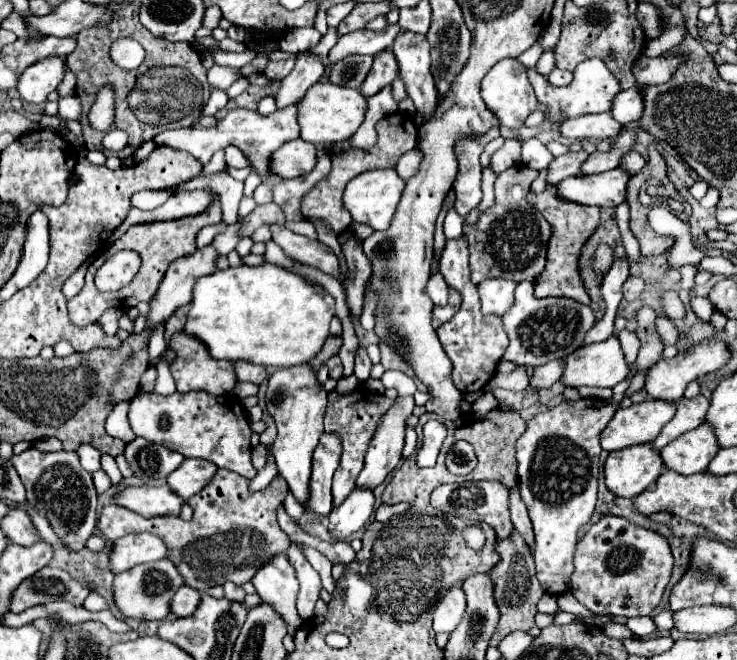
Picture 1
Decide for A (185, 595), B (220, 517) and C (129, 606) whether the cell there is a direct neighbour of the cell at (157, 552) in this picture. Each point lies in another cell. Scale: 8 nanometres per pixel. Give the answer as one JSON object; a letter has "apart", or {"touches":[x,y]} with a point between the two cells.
{"A":"apart","B":{"touches":[149,532]},"C":{"touches":[140,564]}}

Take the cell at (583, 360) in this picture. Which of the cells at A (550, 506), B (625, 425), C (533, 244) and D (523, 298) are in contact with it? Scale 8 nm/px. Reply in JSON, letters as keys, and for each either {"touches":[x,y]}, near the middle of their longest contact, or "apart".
{"A":{"touches":[622,381]},"B":"apart","C":"apart","D":{"touches":[572,352]}}

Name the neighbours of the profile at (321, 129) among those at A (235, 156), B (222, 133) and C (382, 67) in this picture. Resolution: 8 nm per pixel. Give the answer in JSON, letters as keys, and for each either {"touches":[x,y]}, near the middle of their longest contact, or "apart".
{"A":"apart","B":{"touches":[297,120]},"C":{"touches":[363,93]}}

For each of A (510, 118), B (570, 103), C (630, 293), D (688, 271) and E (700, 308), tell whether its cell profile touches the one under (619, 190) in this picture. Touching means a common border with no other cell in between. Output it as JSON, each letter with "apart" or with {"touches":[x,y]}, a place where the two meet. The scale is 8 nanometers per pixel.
{"A":"apart","B":"apart","C":"apart","D":"apart","E":"apart"}

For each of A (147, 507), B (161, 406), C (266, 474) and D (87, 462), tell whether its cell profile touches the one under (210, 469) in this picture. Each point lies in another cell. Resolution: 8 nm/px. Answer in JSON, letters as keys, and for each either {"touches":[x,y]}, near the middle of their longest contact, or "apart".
{"A":{"touches":[175,492]},"B":{"touches":[204,459]},"C":"apart","D":"apart"}

